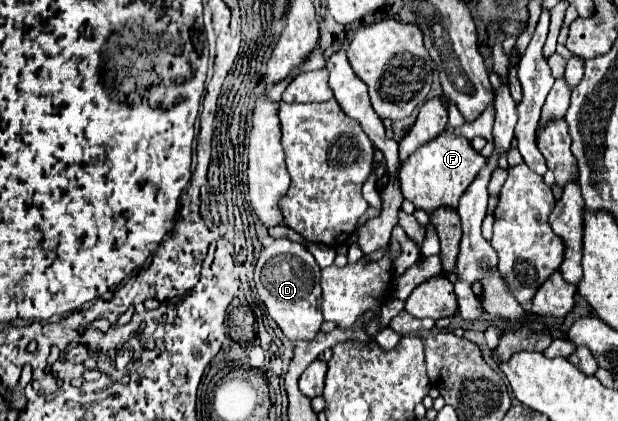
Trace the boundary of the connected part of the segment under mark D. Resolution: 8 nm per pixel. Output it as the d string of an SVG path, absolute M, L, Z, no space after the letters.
M277 238L269 246L263 246L259 254L253 272L257 294L263 300L269 316L291 342L313 340L323 324L319 278L321 270L315 258L299 242L291 242L289 238Z

